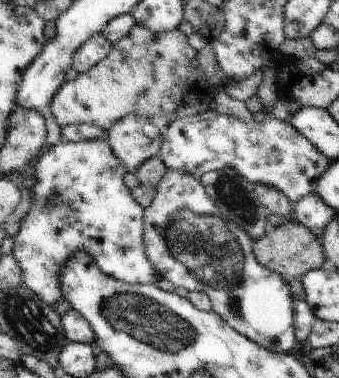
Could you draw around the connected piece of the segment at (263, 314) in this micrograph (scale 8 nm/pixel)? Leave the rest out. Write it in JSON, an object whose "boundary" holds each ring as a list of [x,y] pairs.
{"boundary":[[[167,169],[164,178],[162,178],[162,180],[160,180],[156,185],[156,190],[158,190],[158,192],[156,192],[152,204],[150,204],[148,208],[145,208],[144,211],[144,244],[146,244],[146,256],[148,256],[148,260],[152,262],[152,266],[156,268],[156,272],[172,286],[176,286],[176,288],[186,288],[188,292],[194,290],[198,292],[206,292],[208,298],[211,300],[211,310],[217,312],[220,318],[223,318],[234,330],[236,330],[236,332],[243,334],[246,338],[249,338],[250,340],[260,344],[260,346],[273,351],[282,351],[285,353],[289,351],[297,341],[293,324],[293,292],[291,291],[291,286],[288,286],[288,284],[284,282],[284,278],[282,278],[280,274],[272,272],[272,270],[262,266],[257,261],[253,250],[253,244],[255,242],[252,242],[252,238],[250,238],[244,230],[240,230],[238,226],[233,225],[220,214],[220,210],[216,208],[216,204],[214,204],[210,196],[208,196],[204,185],[201,183],[201,179],[194,178],[191,174],[184,174],[177,170]]]}

